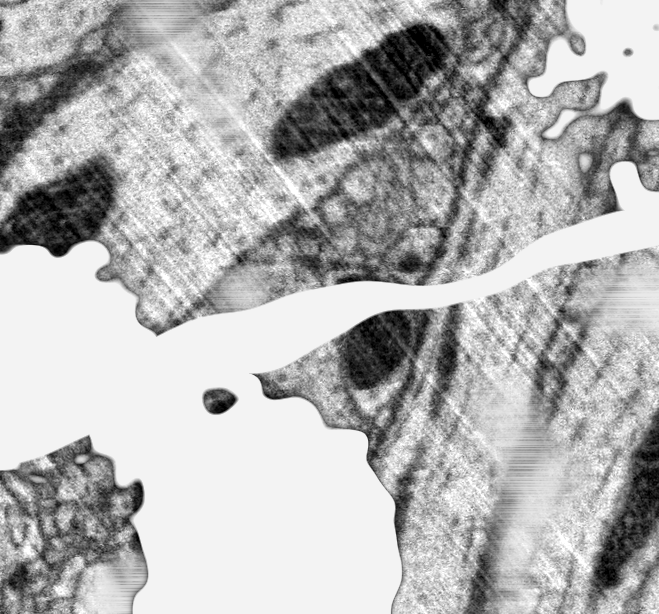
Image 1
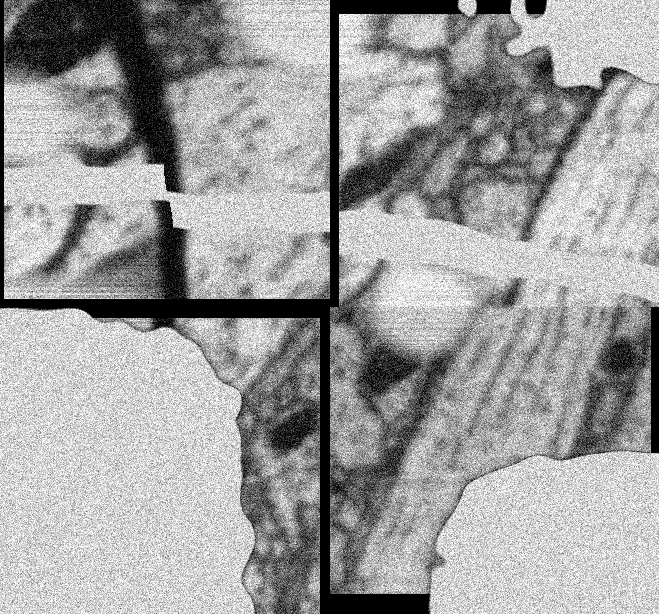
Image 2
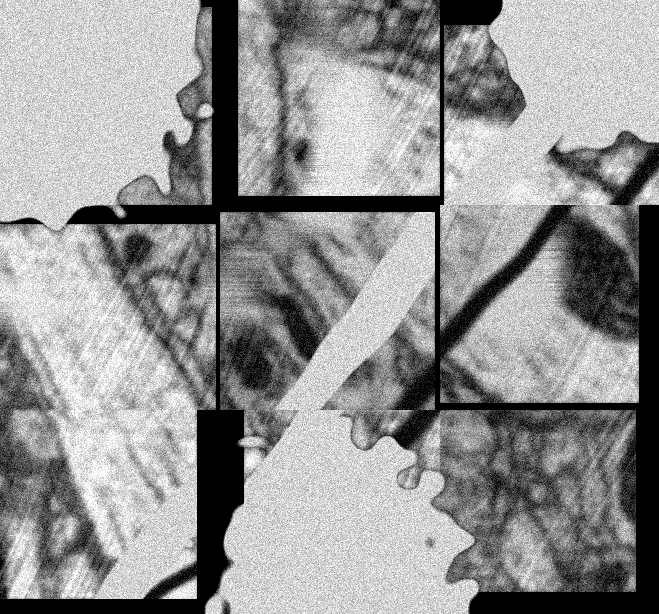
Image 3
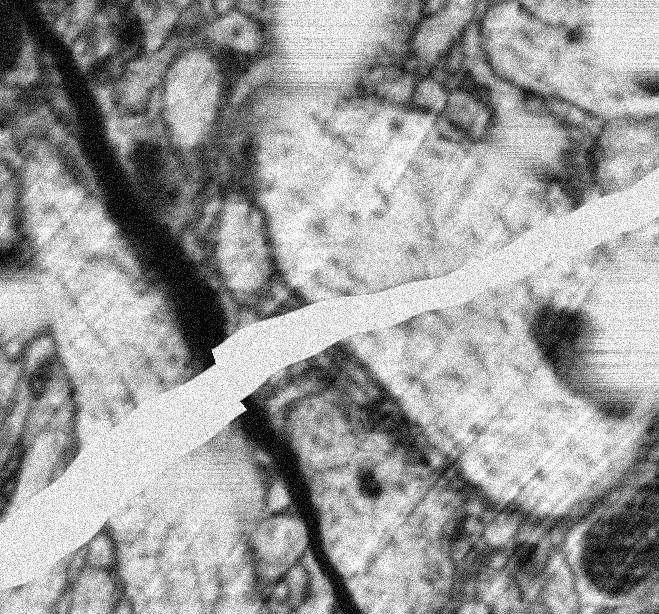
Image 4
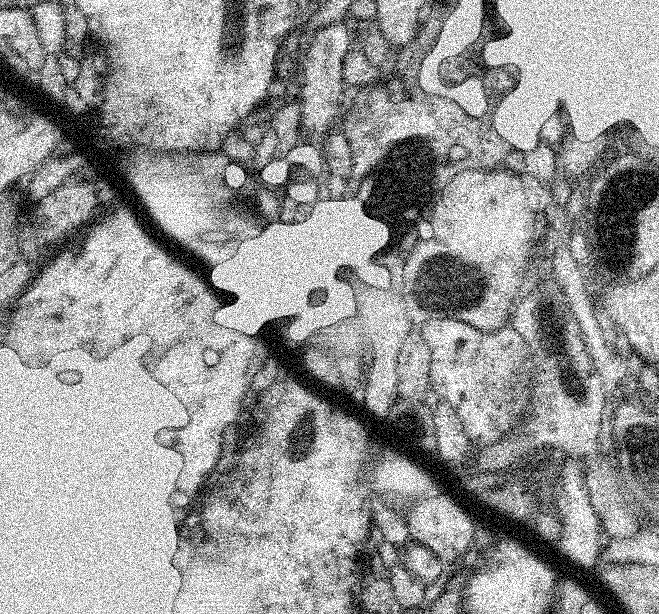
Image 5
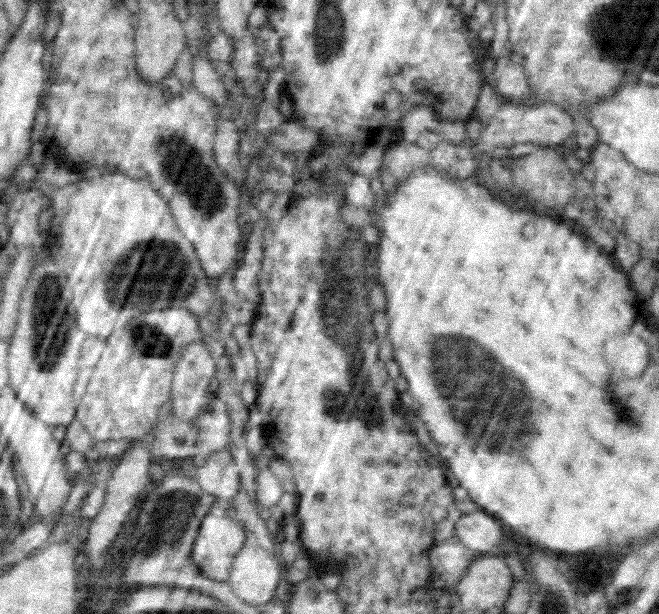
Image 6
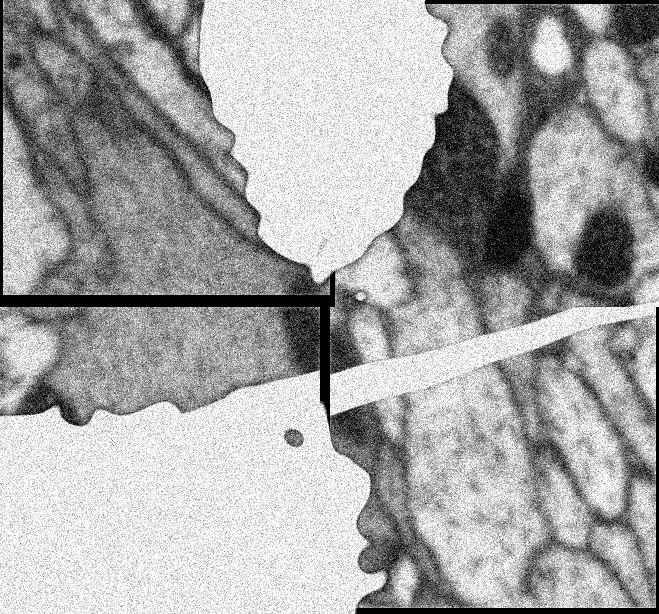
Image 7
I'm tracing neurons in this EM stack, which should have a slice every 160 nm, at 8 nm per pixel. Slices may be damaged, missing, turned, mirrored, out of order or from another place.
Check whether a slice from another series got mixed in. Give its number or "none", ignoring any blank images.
7

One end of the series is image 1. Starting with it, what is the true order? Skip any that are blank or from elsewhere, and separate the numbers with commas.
1, 2, 3, 4, 5, 6

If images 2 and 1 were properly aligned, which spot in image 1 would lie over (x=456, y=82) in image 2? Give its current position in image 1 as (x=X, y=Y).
(x=376, y=41)

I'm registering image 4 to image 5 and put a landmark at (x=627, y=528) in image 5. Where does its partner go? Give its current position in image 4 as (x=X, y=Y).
(x=12, y=493)

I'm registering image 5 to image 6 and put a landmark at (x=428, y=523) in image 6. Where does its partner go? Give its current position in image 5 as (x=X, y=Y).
(x=238, y=544)

